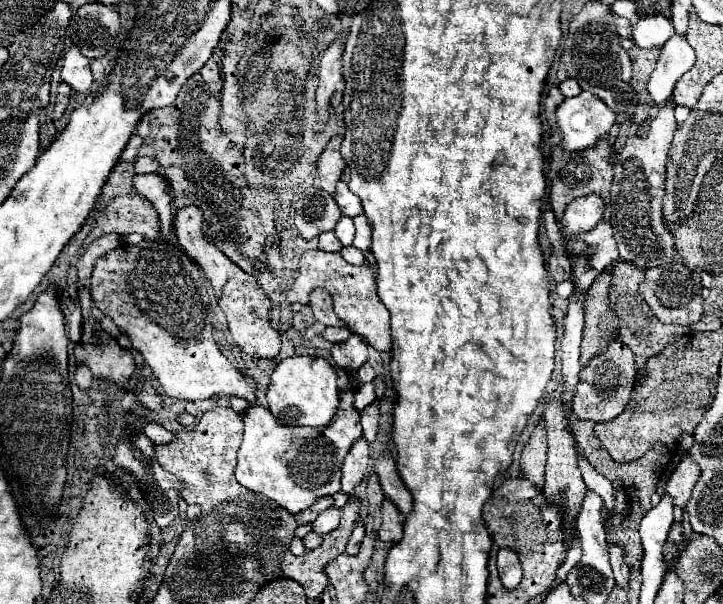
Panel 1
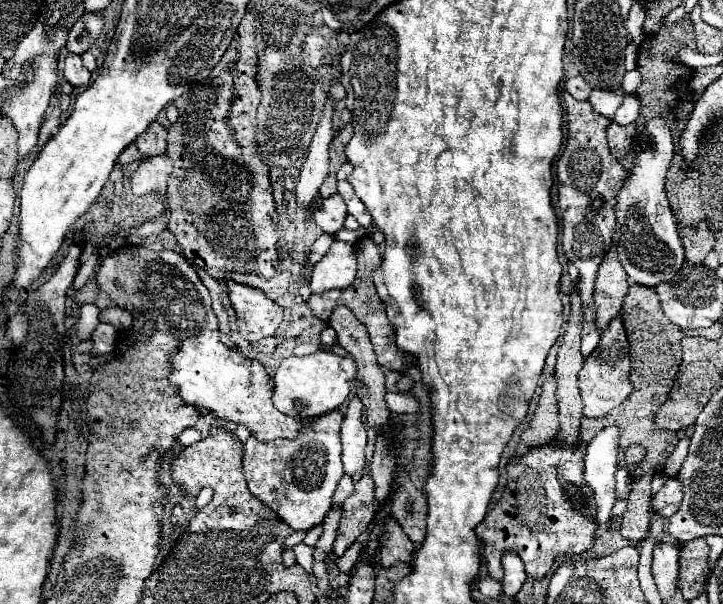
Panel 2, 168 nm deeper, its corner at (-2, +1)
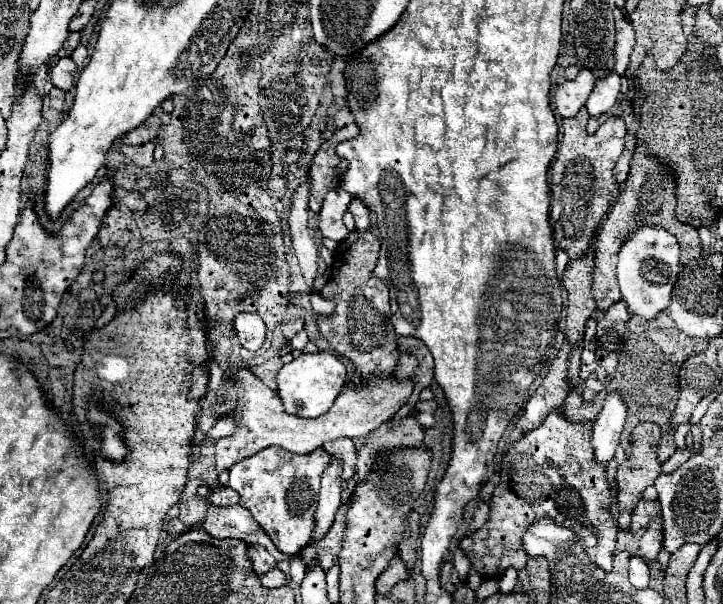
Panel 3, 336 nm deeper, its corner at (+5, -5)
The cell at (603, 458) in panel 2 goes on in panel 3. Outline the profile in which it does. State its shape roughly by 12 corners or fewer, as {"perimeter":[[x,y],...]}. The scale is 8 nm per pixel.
{"perimeter":[[610,392],[594,422],[598,464],[608,464],[620,444],[626,402]]}

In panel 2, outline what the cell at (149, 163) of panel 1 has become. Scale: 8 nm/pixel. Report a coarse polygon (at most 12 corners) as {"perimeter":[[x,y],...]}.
{"perimeter":[[151,124],[135,140],[145,158],[165,154],[167,130]]}

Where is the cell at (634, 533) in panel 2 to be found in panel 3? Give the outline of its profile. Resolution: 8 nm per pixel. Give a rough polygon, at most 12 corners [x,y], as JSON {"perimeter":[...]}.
{"perimeter":[[640,422],[630,434],[632,452],[620,464],[618,524],[630,514],[646,486],[662,472],[656,446],[660,428]]}

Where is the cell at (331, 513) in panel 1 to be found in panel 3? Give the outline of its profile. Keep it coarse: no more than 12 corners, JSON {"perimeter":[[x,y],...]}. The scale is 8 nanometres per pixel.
{"perimeter":[[300,556],[292,558],[290,580],[300,584],[306,572],[306,564]]}

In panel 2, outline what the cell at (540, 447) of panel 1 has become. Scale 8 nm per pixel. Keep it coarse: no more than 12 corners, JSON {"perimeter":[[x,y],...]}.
{"perimeter":[[555,380],[543,384],[533,420],[527,448],[547,446],[559,432]]}

